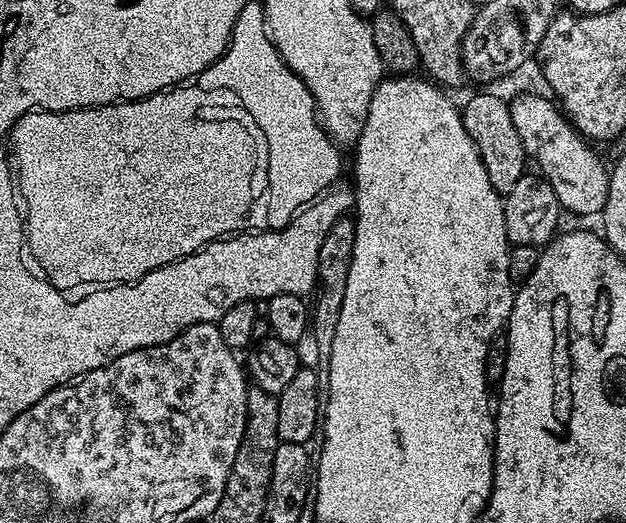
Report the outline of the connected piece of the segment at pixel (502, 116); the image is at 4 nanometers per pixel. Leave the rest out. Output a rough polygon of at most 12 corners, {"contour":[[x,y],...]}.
{"contour":[[480,90],[462,104],[501,196],[526,175],[509,103]]}

